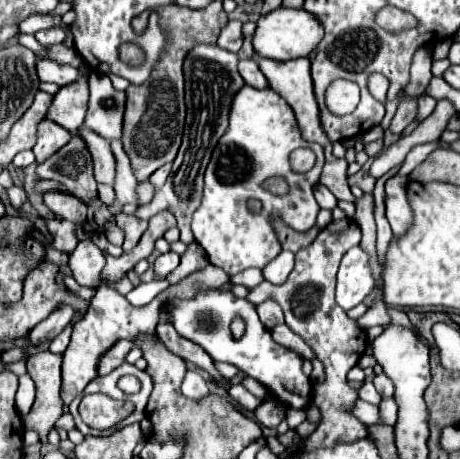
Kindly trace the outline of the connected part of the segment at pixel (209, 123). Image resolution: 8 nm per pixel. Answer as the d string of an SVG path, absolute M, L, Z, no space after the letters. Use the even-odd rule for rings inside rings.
M198 44L186 54L184 80L186 80L186 108L188 108L188 112L186 112L182 146L178 150L178 156L174 160L174 166L172 166L172 172L170 172L166 184L156 192L156 196L150 204L138 208L136 216L148 220L162 210L172 212L178 220L180 240L184 244L190 244L194 240L194 234L190 230L190 222L192 222L194 210L200 206L200 200L202 200L204 170L210 162L210 154L212 154L214 146L218 144L218 140L222 138L222 134L228 128L228 110L232 104L232 98L240 90L240 86L244 86L244 82L254 88L266 88L268 82L252 58L238 62L236 54L222 50L214 44Z

